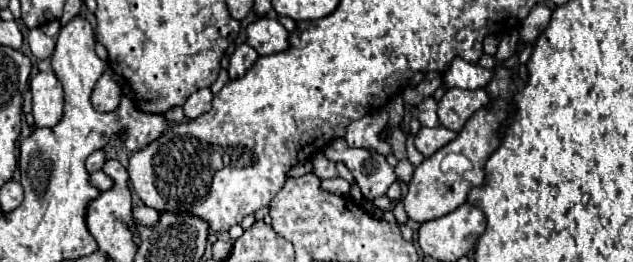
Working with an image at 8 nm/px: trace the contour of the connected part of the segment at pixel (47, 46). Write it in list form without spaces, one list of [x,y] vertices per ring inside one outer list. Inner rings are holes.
[[[27,28],[27,42],[29,42],[29,48],[33,52],[33,56],[37,56],[39,60],[43,58],[49,58],[55,50],[55,38],[47,36],[41,28]]]

